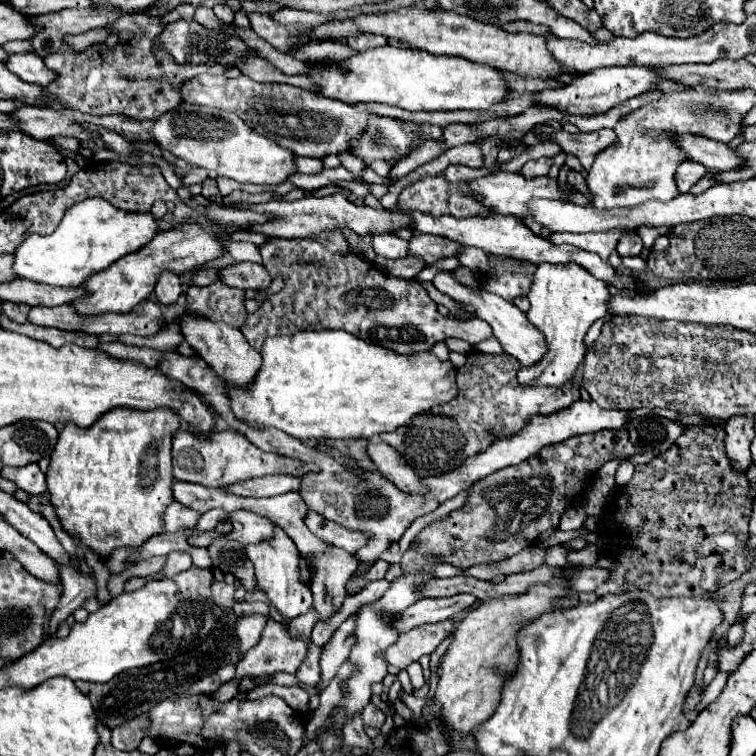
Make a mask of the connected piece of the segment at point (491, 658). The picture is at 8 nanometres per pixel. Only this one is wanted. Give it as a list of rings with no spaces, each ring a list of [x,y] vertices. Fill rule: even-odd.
[[[560,577],[546,583],[534,585],[524,595],[490,599],[480,603],[452,633],[452,643],[440,665],[440,679],[434,691],[434,701],[440,705],[440,719],[444,725],[460,735],[468,735],[476,725],[484,723],[496,711],[502,689],[502,675],[510,673],[518,661],[516,633],[524,621],[552,611],[552,599],[564,597],[568,593],[568,583]],[[520,607],[520,615],[518,615]]]

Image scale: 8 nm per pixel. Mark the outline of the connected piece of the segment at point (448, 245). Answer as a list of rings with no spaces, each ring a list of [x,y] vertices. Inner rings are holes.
[[[414,235],[408,241],[408,255],[422,259],[426,265],[436,263],[442,257],[454,257],[460,251],[460,245],[438,235]]]

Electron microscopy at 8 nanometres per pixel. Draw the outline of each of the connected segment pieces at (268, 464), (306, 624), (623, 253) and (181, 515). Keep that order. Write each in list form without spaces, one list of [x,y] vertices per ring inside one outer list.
[[[176,431],[172,437],[172,463],[174,463],[174,479],[186,483],[198,483],[204,487],[228,487],[240,481],[248,481],[254,477],[288,473],[296,475],[294,471],[300,469],[304,463],[282,457],[278,453],[266,453],[250,443],[242,433],[236,431],[220,431],[212,433],[206,439],[192,433],[192,431]]]
[[[310,607],[310,611],[308,611],[306,615],[300,615],[298,619],[294,617],[294,619],[290,619],[290,621],[286,621],[286,623],[288,623],[290,633],[302,633],[304,637],[310,637],[310,631],[312,631],[312,627],[314,627],[318,621],[320,621],[318,611],[316,611],[314,607]]]
[[[636,233],[624,235],[624,237],[620,239],[618,247],[616,247],[616,251],[618,251],[620,257],[634,257],[634,255],[640,255],[642,249],[644,249],[644,247],[642,247],[642,239],[640,239]]]
[[[172,501],[168,507],[166,507],[166,513],[162,515],[162,521],[164,521],[164,531],[166,533],[174,533],[178,531],[180,527],[194,527],[196,521],[198,521],[198,513],[194,509],[186,509],[184,505]]]

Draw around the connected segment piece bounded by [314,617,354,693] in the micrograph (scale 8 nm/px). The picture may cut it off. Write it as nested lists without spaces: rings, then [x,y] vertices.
[[[348,617],[330,637],[330,641],[322,647],[322,659],[320,659],[320,667],[322,667],[322,683],[316,685],[316,693],[320,693],[322,689],[328,687],[328,683],[336,677],[340,665],[348,659],[350,649],[354,643],[354,617]]]

